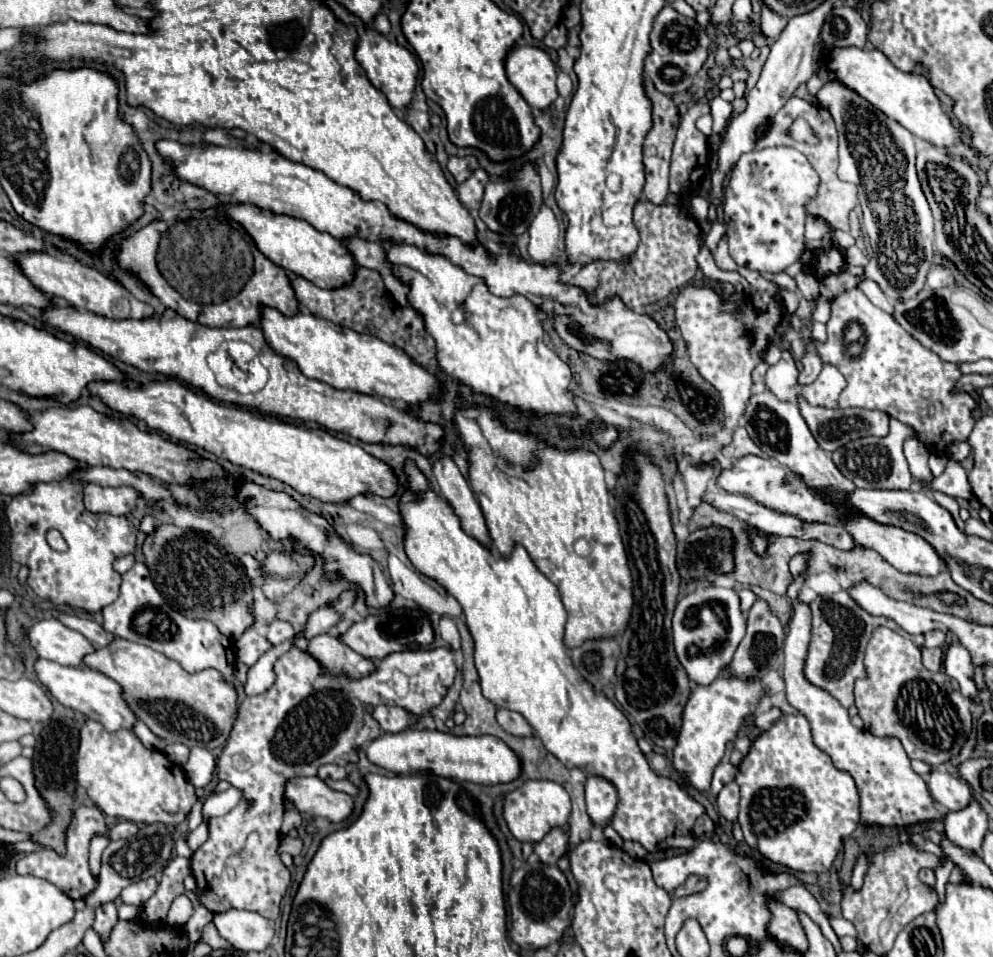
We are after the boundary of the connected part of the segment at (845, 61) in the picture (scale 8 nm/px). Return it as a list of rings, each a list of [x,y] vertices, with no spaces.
[[[858,47],[834,49],[830,53],[826,69],[832,71],[834,79],[840,79],[846,87],[854,89],[858,95],[870,101],[876,109],[880,109],[890,119],[898,121],[902,127],[906,127],[912,135],[920,137],[922,141],[928,141],[936,147],[950,147],[962,141],[960,127],[954,125],[952,119],[944,113],[932,83],[920,73],[904,73],[896,69],[886,59],[886,55],[880,53],[878,49],[870,49],[870,51],[858,49]]]

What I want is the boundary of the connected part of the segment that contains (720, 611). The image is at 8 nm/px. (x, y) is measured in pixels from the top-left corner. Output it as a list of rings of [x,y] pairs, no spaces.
[[[698,587],[696,591],[682,597],[674,609],[672,631],[674,649],[686,669],[690,681],[698,685],[712,683],[720,673],[724,673],[732,661],[738,643],[744,637],[746,615],[740,611],[740,597],[734,589],[724,587]]]

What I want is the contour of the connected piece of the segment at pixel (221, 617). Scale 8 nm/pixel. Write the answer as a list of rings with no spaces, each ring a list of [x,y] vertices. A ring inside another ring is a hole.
[[[158,525],[150,535],[146,535],[142,551],[144,551],[146,565],[150,569],[156,589],[164,595],[168,605],[174,607],[178,613],[192,617],[192,619],[212,621],[232,641],[240,639],[240,635],[246,631],[246,627],[252,625],[254,617],[250,615],[250,605],[254,601],[254,591],[250,585],[250,579],[248,579],[242,563],[234,555],[228,555],[214,537],[210,537],[204,531],[180,529],[176,525]]]

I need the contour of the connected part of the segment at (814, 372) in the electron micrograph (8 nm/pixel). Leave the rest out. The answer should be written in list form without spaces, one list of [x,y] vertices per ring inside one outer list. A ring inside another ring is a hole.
[[[812,345],[806,349],[806,355],[804,355],[804,359],[802,359],[802,365],[804,365],[804,369],[800,371],[798,383],[812,383],[812,381],[818,377],[820,369],[822,369],[822,361],[820,361],[820,357],[816,355],[816,351],[814,351]]]

